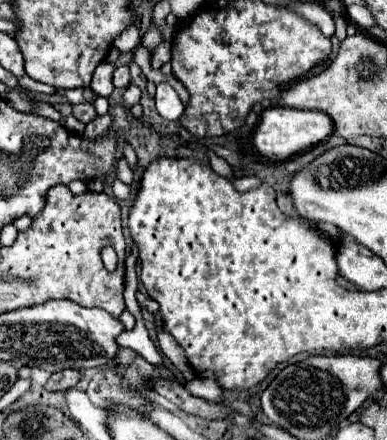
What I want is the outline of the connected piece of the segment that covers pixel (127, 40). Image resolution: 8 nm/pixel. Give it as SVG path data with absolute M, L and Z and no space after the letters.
M127 26L115 40L113 46L121 52L131 52L139 44L139 30L135 26Z

